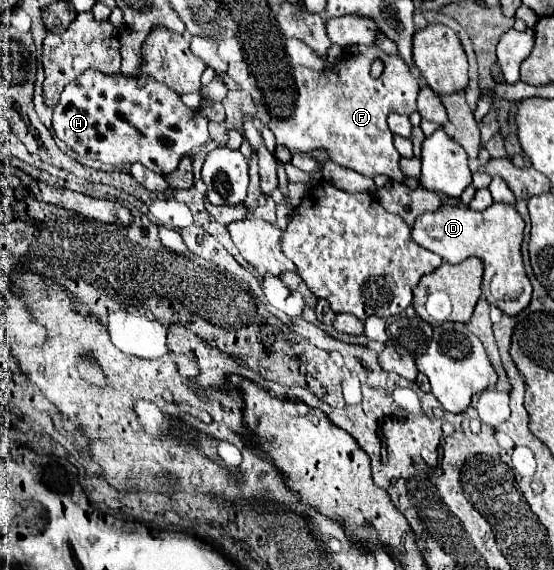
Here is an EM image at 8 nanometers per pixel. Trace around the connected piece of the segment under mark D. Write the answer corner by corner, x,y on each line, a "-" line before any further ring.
493,203
485,211
473,211
471,207
441,205
433,213
423,213
411,227
411,237
421,247
437,253
447,263
459,263
467,257
479,257
485,265
483,273
483,297
489,305
499,307
505,315
517,315
531,301
531,283
523,269
521,241
525,221
515,207
505,203

